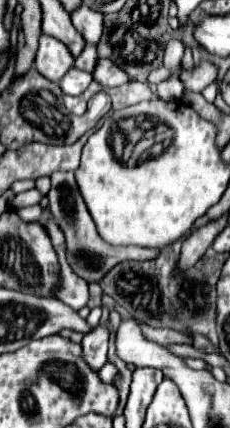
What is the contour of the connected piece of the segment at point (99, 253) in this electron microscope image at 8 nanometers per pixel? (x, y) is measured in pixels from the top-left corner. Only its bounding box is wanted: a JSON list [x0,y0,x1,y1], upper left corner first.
[47,171,157,281]

